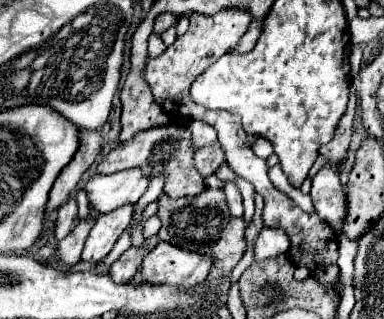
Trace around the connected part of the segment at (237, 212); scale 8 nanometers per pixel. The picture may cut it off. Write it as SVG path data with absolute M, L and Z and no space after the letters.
M225 182L225 194L227 194L227 204L229 204L229 212L235 216L235 218L241 218L243 216L243 198L237 190L237 186L233 182Z

